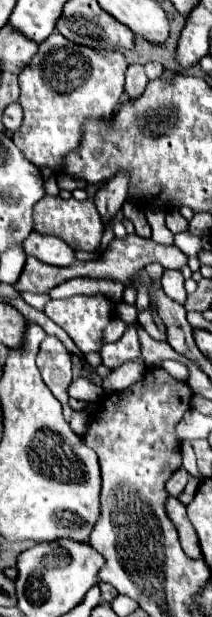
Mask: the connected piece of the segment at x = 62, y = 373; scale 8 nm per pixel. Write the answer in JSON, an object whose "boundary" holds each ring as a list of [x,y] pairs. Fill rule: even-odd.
{"boundary":[[[47,335],[40,350],[38,350],[38,370],[46,382],[46,386],[56,394],[56,398],[64,406],[64,418],[70,422],[72,418],[72,408],[66,404],[68,394],[66,388],[72,382],[72,362],[70,362],[70,352],[62,346],[62,342],[56,336]]]}

